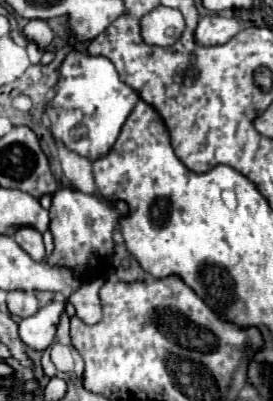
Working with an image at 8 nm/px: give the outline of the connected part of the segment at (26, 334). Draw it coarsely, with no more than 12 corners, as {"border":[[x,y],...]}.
{"border":[[53,300],[19,324],[21,340],[41,350],[53,341],[67,302]]}

